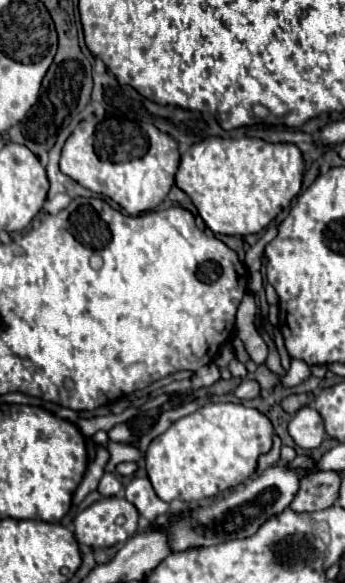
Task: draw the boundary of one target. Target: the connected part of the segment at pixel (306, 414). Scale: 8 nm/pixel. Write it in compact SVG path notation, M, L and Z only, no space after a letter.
M301 407L289 423L289 435L303 449L315 449L325 437L323 417L313 407Z

